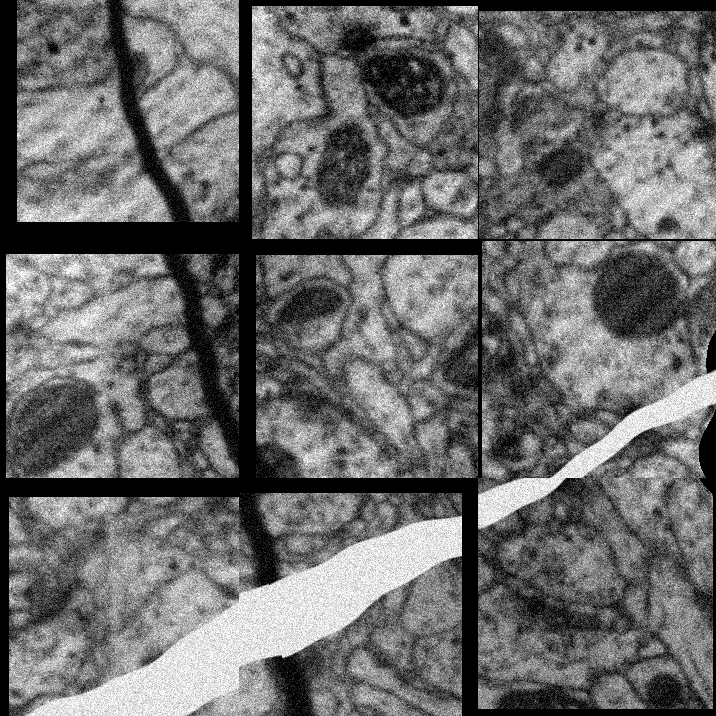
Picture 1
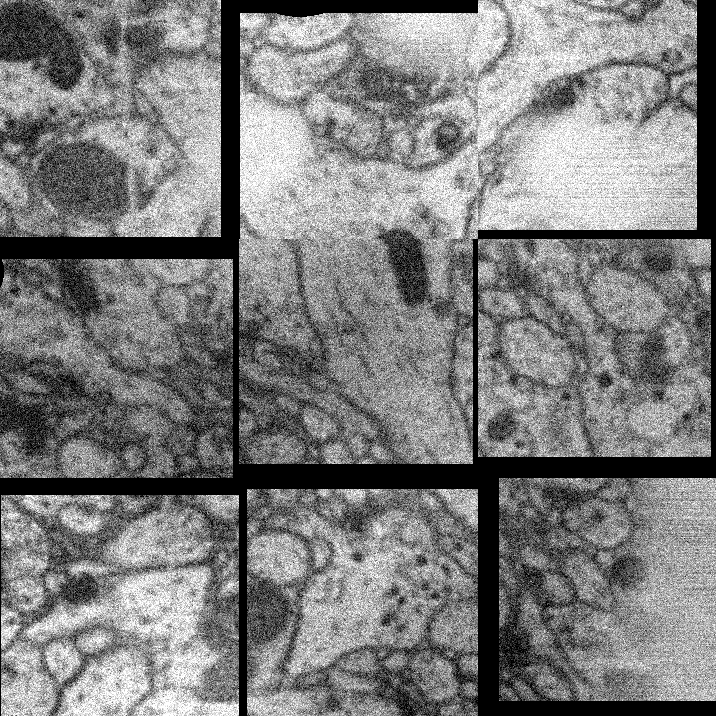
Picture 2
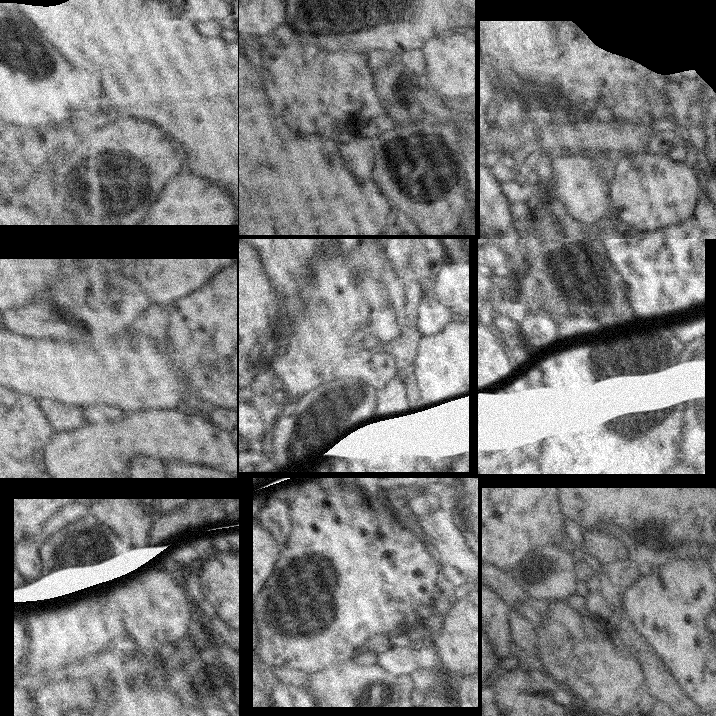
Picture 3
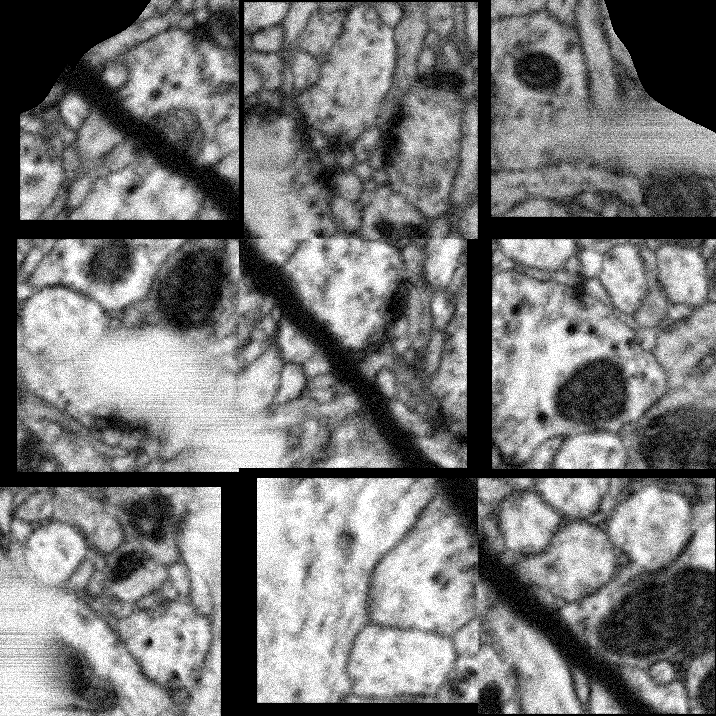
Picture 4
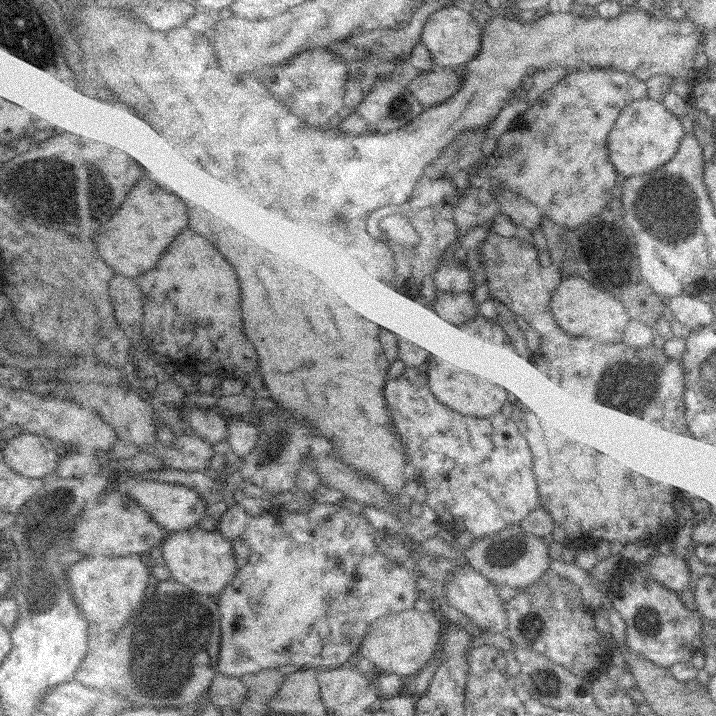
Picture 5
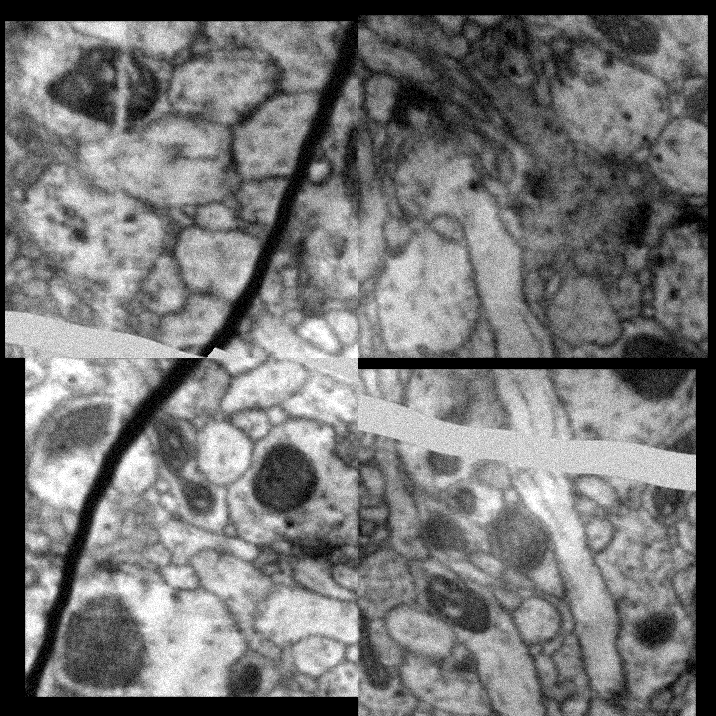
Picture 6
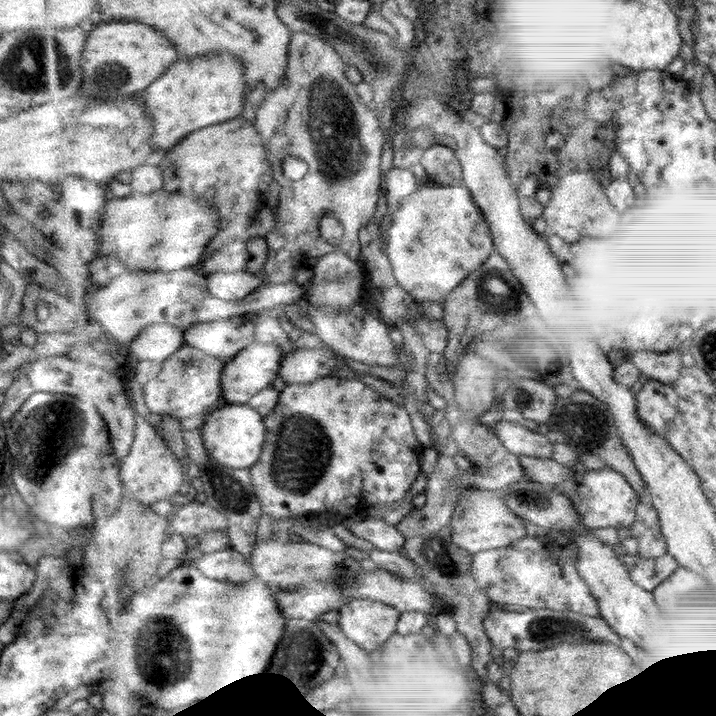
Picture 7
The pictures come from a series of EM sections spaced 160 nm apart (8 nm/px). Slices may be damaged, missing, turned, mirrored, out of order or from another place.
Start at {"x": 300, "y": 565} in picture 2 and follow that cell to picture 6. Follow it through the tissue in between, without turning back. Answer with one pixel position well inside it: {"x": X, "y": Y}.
{"x": 226, "y": 453}

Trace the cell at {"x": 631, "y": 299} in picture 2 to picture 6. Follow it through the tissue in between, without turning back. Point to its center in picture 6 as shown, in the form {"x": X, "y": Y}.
{"x": 582, "y": 314}

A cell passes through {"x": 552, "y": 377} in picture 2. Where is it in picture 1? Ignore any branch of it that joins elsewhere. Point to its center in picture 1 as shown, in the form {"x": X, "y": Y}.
{"x": 438, "y": 274}

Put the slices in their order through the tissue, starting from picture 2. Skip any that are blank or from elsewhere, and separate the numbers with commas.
2, 5, 4, 3, 1, 7, 6

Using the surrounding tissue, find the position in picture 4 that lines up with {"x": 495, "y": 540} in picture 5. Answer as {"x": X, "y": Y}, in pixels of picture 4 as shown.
{"x": 388, "y": 239}

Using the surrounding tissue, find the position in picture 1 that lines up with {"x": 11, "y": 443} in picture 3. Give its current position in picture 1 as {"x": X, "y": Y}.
{"x": 10, "y": 319}

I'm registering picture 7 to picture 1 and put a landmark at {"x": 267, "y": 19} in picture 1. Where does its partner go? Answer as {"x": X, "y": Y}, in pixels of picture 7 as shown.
{"x": 241, "y": 1}

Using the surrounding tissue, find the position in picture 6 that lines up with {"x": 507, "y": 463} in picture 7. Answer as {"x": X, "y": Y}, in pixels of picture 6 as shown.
{"x": 439, "y": 562}

